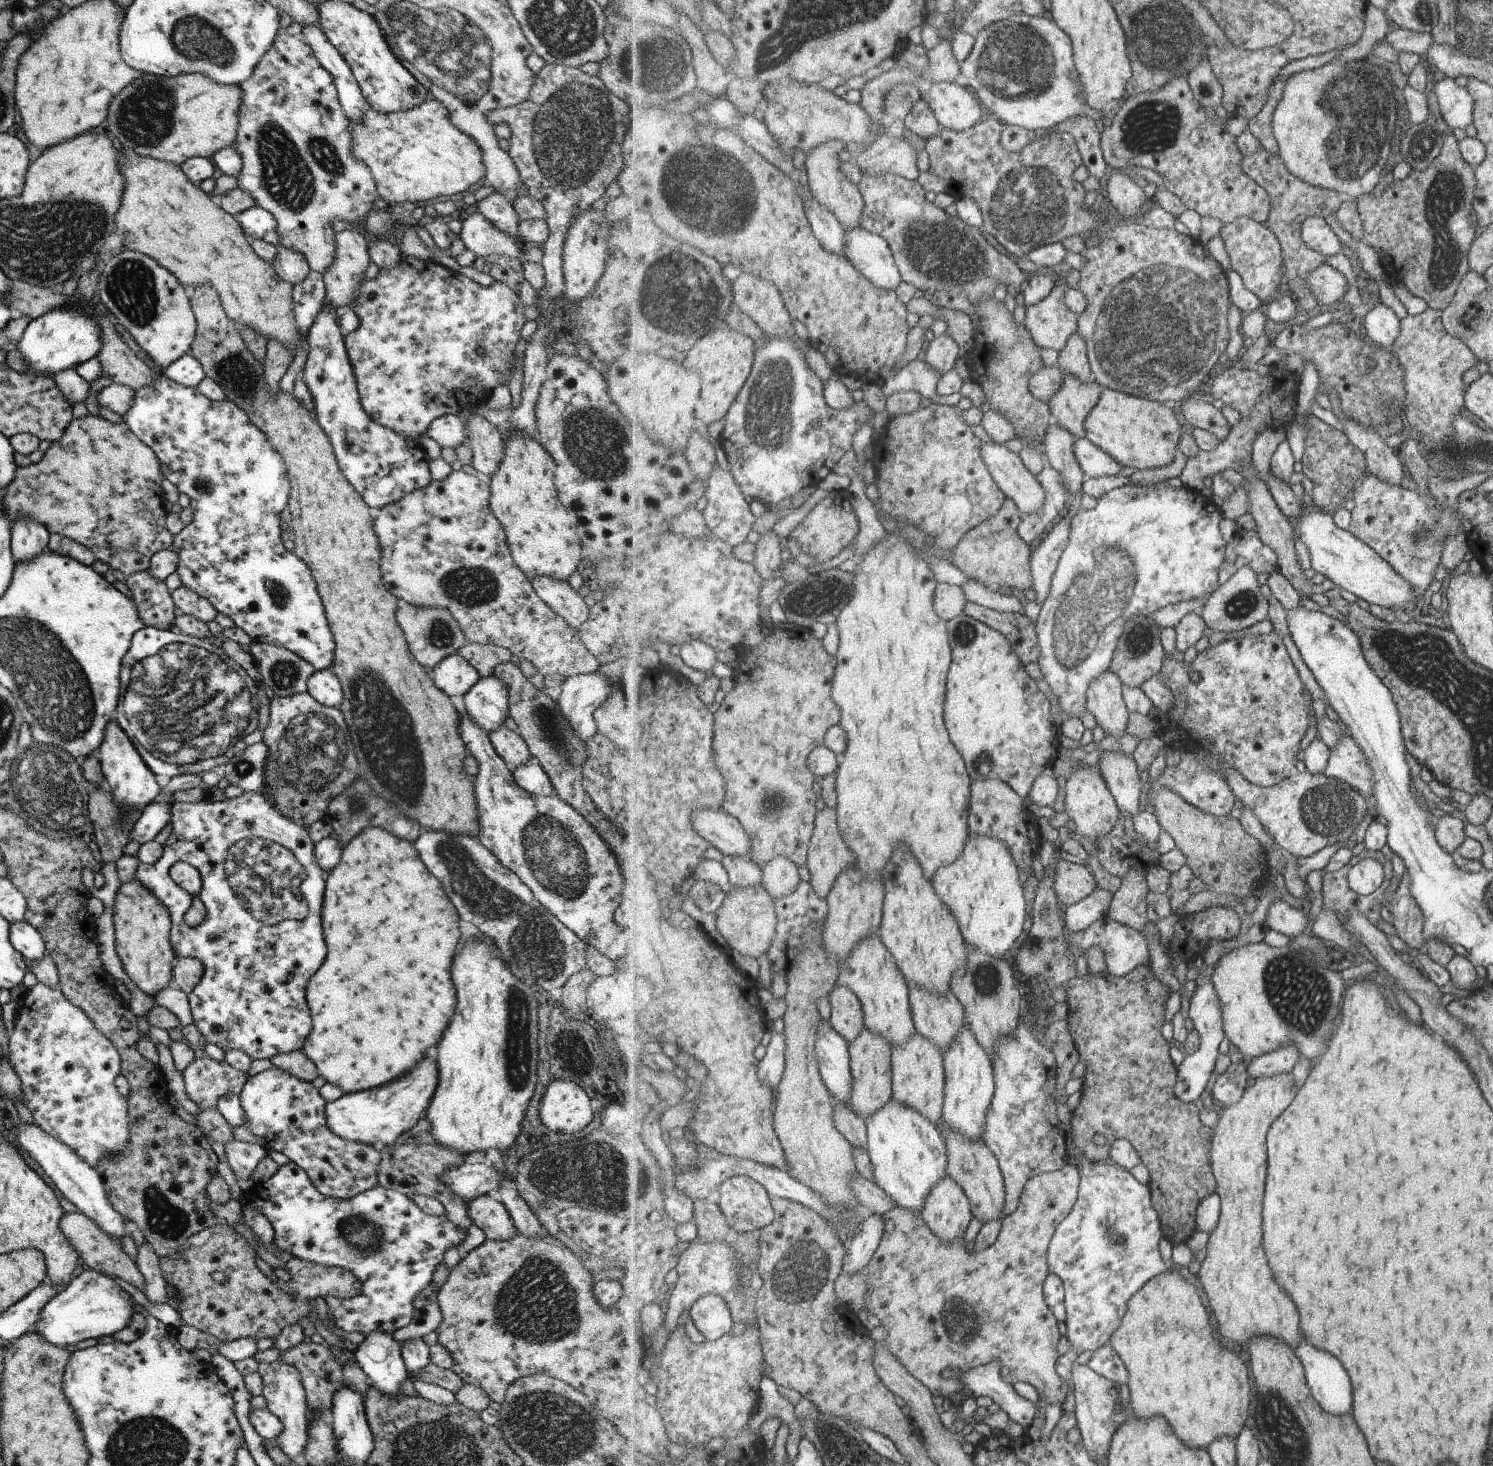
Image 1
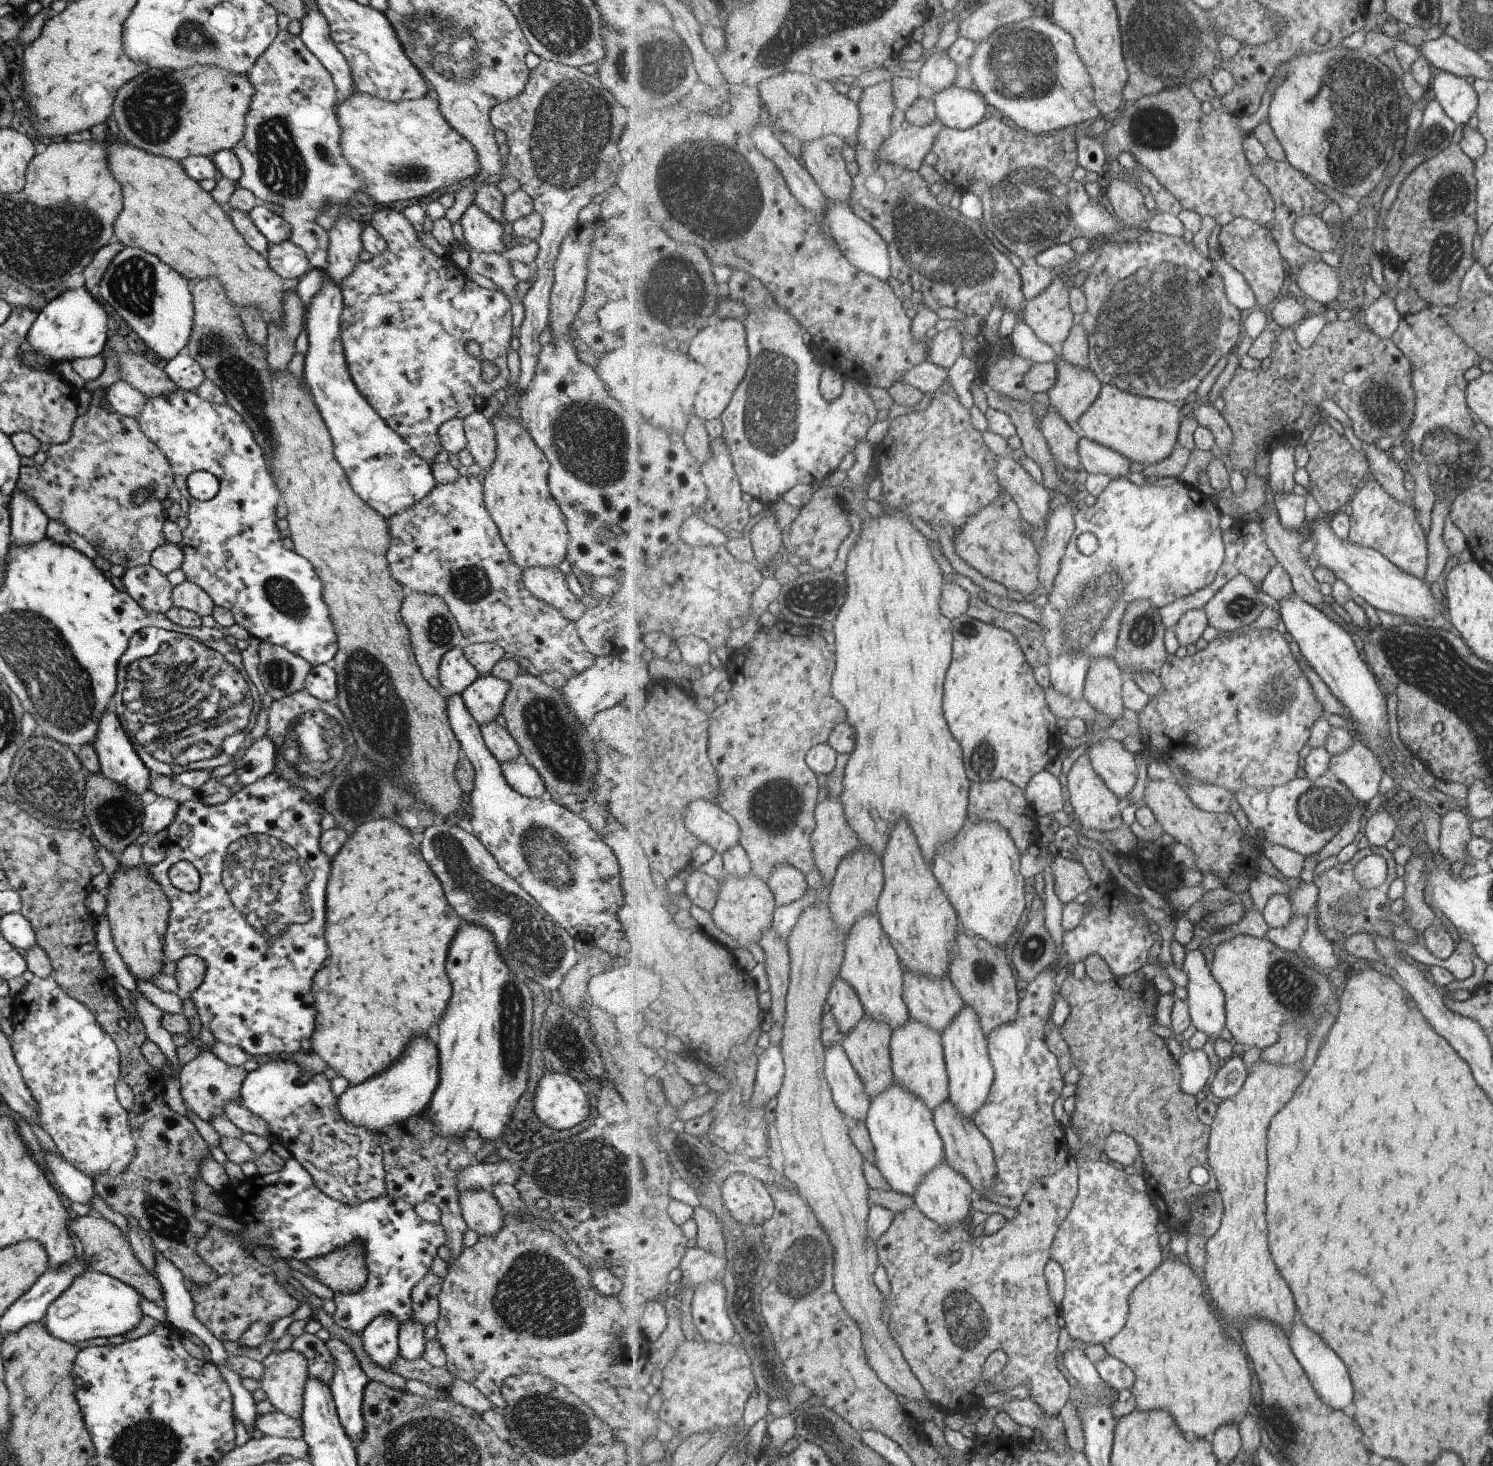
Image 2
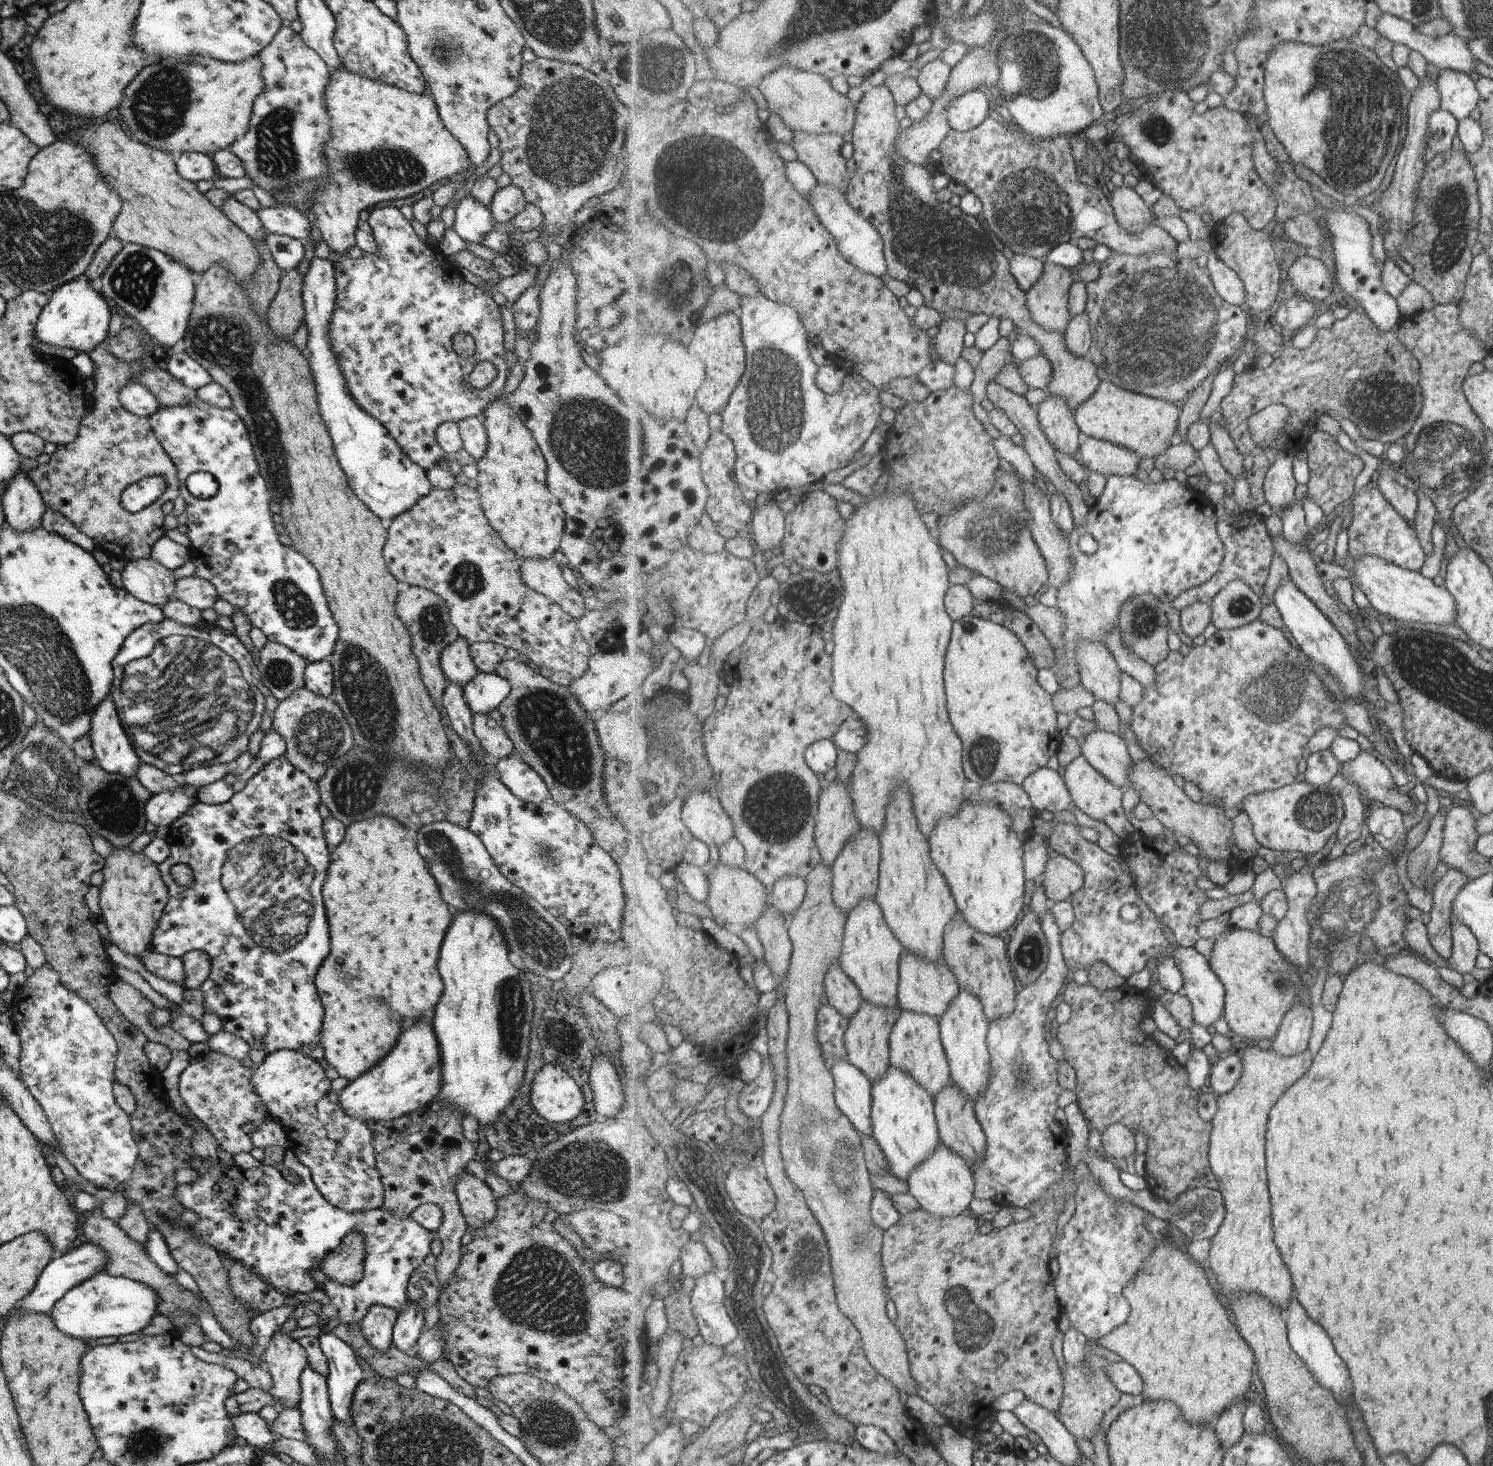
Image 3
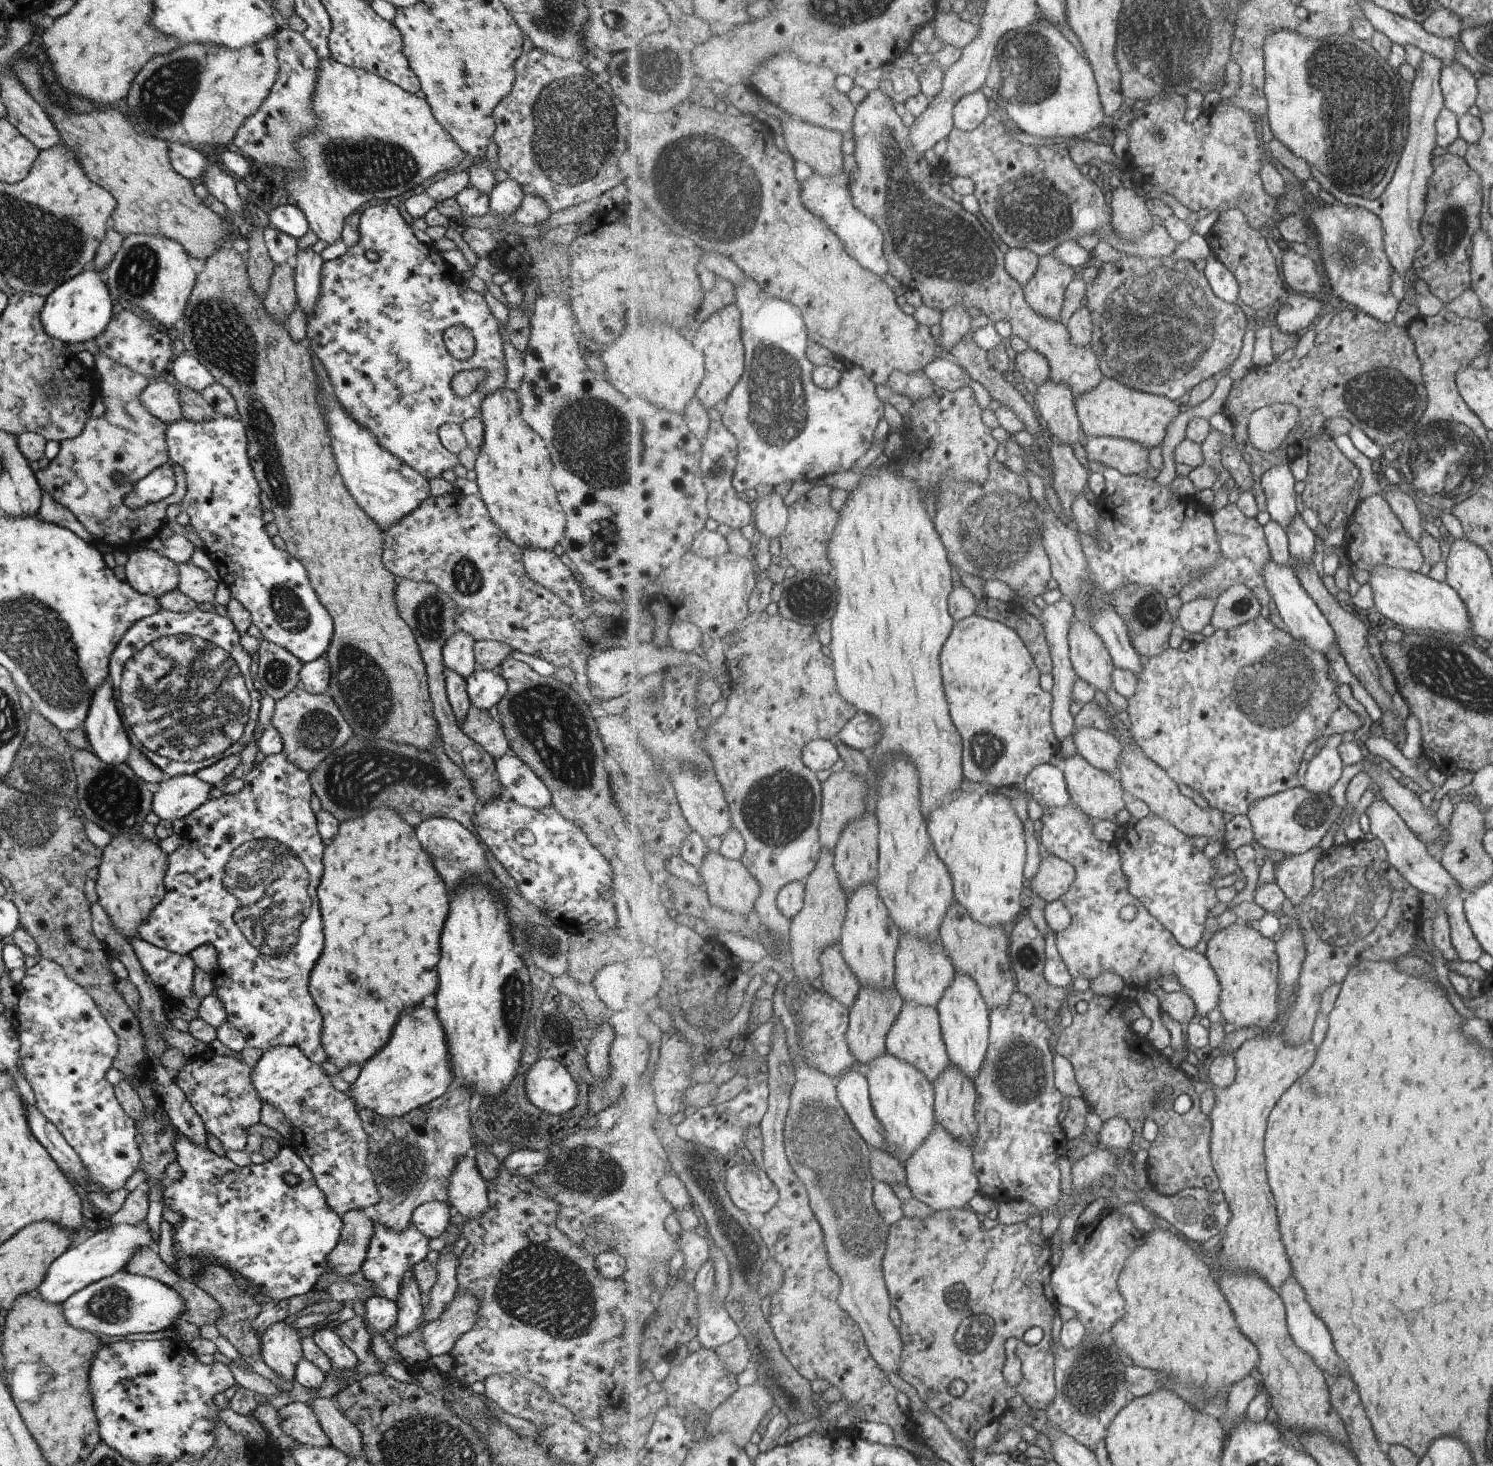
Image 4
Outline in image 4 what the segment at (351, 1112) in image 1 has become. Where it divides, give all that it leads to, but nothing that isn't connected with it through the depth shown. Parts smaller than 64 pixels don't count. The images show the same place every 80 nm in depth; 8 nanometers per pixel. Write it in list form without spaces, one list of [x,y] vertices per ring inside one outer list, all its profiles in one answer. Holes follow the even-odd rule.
[[[421,1005],[406,1010],[397,1018],[387,1044],[361,1065],[361,1071],[346,1093],[356,1110],[371,1110],[383,1118],[392,1118],[439,1098],[452,1085],[453,1072],[445,1034],[435,1010]]]

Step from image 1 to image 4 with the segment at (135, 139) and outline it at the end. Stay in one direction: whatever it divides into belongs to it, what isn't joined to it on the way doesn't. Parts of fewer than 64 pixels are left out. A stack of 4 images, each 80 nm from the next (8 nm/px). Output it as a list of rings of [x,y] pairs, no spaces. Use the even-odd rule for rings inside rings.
[[[272,36],[239,50],[183,44],[167,54],[155,54],[133,78],[125,98],[129,106],[126,117],[143,138],[218,152],[230,147],[241,124],[255,114],[276,73]]]

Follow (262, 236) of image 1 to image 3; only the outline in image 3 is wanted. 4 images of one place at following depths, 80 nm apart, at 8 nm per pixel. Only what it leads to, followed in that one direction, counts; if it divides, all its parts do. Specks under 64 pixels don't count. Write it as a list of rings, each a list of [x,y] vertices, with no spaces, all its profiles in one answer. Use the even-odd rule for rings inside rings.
[[[259,205],[254,213],[258,216],[260,224],[263,224],[266,233],[289,236],[302,243],[313,225],[307,221],[303,211],[291,205],[264,208]]]

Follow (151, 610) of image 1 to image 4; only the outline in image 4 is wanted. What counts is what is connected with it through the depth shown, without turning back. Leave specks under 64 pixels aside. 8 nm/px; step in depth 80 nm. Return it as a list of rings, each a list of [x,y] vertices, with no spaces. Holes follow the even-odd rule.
[[[134,548],[127,554],[123,566],[125,582],[143,596],[157,600],[177,586],[176,565],[157,554],[156,548]]]

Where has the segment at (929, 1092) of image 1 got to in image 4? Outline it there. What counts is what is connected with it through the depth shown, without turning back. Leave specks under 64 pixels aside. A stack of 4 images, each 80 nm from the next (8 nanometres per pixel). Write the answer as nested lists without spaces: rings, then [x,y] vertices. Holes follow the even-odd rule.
[[[909,1001],[904,1002],[899,1018],[897,1018],[893,1029],[889,1032],[887,1049],[899,1060],[905,1060],[905,1062],[913,1064],[917,1070],[921,1070],[931,1084],[935,1084],[937,1078],[941,1078],[941,1074],[945,1074],[947,1066],[951,1064],[942,1034],[940,1014],[935,1006],[923,1006],[923,1004],[915,1004]]]

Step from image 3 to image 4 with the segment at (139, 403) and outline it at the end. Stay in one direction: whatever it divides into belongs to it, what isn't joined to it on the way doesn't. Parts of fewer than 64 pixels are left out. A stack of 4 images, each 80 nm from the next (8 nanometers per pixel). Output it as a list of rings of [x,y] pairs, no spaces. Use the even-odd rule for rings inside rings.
[[[153,382],[143,386],[137,398],[151,416],[162,422],[177,422],[182,416],[177,390],[165,382]]]

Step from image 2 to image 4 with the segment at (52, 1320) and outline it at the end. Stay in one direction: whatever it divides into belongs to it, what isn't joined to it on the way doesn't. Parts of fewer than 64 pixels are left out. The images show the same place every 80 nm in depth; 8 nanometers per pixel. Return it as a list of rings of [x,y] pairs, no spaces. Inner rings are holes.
[[[123,1271],[91,1282],[61,1302],[61,1312],[69,1326],[91,1332],[102,1339],[172,1328],[182,1311],[183,1300],[171,1288]]]

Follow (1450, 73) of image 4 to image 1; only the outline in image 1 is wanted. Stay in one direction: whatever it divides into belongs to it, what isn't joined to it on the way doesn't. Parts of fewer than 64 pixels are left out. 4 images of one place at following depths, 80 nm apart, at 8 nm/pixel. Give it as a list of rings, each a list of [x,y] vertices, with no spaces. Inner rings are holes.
[[[1443,78],[1434,85],[1441,116],[1451,129],[1471,132],[1473,123],[1473,96],[1467,87],[1455,78]]]

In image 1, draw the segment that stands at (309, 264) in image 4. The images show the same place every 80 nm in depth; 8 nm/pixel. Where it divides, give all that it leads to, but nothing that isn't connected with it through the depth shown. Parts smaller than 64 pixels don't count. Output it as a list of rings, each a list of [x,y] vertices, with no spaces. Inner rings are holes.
[[[327,304],[315,316],[306,334],[307,360],[299,376],[311,395],[315,422],[327,436],[343,477],[367,507],[381,509],[431,482],[427,456],[415,440],[375,424],[361,410],[344,340],[335,326],[338,317],[335,308]]]

